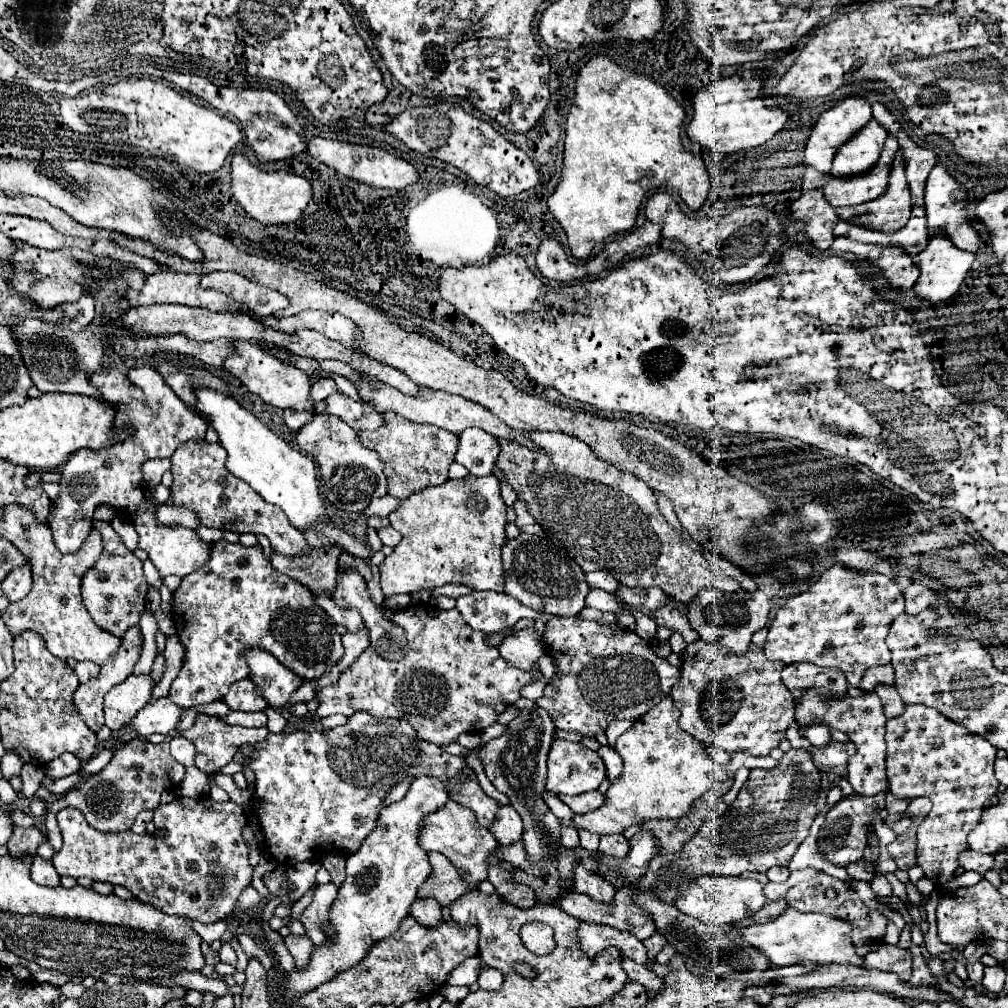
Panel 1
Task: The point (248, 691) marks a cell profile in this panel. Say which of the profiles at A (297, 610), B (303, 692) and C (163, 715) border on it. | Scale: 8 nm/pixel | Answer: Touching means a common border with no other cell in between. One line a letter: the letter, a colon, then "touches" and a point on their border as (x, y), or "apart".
A: touches (231, 686)
B: apart
C: apart

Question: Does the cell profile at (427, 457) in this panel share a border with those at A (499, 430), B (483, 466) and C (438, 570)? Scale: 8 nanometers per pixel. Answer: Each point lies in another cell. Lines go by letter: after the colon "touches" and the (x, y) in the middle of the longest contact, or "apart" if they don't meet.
A: touches (420, 422)
B: touches (457, 448)
C: touches (425, 487)

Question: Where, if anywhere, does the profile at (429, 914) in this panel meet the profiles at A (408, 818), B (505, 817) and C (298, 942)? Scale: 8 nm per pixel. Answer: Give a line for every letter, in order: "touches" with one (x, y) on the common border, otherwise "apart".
A: touches (411, 905)
B: apart
C: apart

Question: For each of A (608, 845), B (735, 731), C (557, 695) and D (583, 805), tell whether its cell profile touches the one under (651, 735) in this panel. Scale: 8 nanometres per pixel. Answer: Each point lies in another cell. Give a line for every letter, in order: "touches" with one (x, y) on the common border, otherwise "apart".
A: touches (611, 833)
B: touches (681, 727)
C: touches (651, 708)
D: touches (595, 810)

